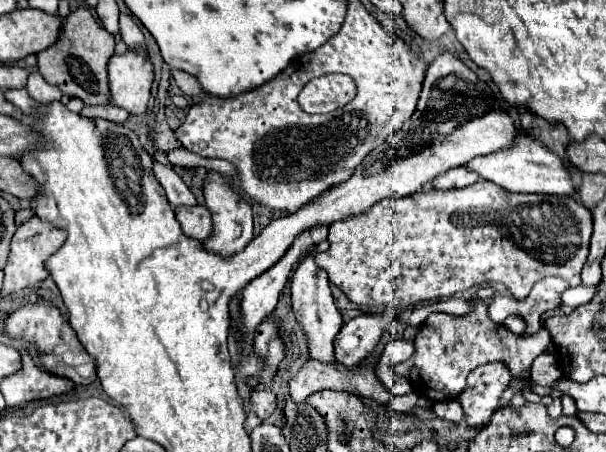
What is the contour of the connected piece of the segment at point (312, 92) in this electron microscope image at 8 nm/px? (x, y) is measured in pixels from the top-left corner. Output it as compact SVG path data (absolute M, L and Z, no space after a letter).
M327 73L311 79L299 93L299 105L307 113L329 113L347 105L357 93L357 85L349 75Z

